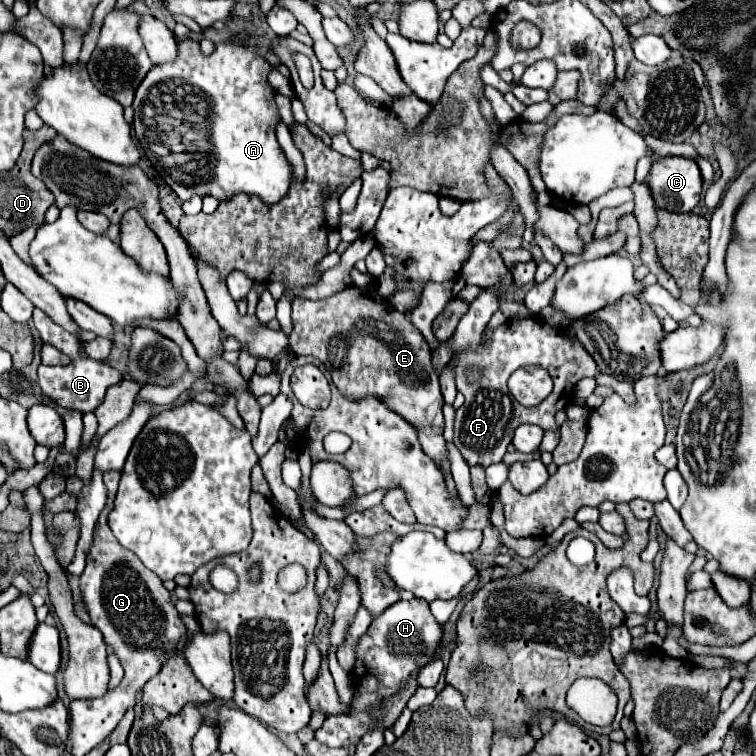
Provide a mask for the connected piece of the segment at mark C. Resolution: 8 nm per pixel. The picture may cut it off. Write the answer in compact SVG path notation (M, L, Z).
M659 157L651 163L647 185L659 209L691 213L701 197L701 173L693 159Z

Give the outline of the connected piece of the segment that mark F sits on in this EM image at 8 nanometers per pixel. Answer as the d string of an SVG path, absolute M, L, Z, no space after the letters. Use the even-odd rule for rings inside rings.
M541 317L509 319L507 323L491 331L489 345L487 345L487 335L483 333L483 339L477 349L459 351L451 363L455 371L457 391L465 395L465 403L463 407L457 409L455 415L453 443L469 465L485 465L485 467L503 459L503 455L507 453L507 445L513 439L513 431L519 425L531 423L543 429L557 429L555 413L565 409L573 401L573 389L577 381L581 381L583 377L595 377L597 373L595 359L589 355L589 351L577 339L571 339L567 331L551 327ZM471 365L483 369L483 379L479 381L479 385L469 385L465 379L465 371ZM525 365L545 367L555 381L549 399L545 399L537 407L521 407L517 401L513 401L507 389L509 375Z

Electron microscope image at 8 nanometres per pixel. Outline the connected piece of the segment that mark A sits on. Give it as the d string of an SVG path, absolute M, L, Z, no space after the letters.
M185 39L179 41L177 49L179 53L175 61L153 65L135 93L133 129L147 159L179 199L213 195L223 201L235 193L247 193L261 197L269 205L277 203L289 189L291 165L275 137L279 113L273 99L275 91L269 89L267 83L271 65L261 57L259 45L235 39L219 43L211 55L203 55L197 41Z

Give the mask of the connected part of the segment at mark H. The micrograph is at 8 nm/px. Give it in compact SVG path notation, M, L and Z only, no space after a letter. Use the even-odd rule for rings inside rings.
M413 597L411 601L393 603L377 621L371 623L369 631L361 637L357 645L357 663L353 667L353 709L367 711L381 703L381 699L389 697L401 687L401 681L425 665L425 657L433 653L433 645L441 641L441 627L431 615L429 603Z

